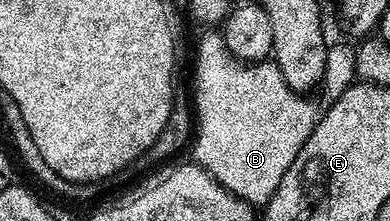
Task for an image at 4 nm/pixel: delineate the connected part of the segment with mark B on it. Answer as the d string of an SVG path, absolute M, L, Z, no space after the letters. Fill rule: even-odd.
M219 30L205 31L196 47L191 158L230 193L253 205L267 204L280 184L280 159L298 157L306 137L314 133L322 107L307 94L290 89L275 62L241 63L232 56Z

